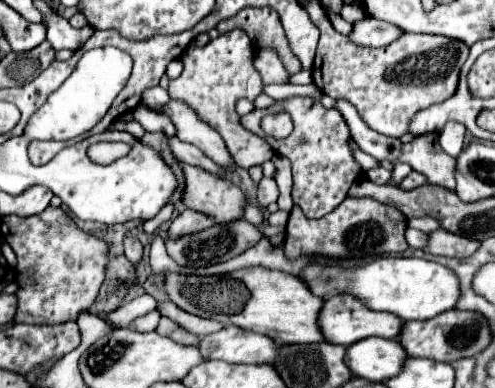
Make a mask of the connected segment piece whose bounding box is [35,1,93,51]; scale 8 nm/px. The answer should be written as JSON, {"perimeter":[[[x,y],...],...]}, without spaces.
{"perimeter":[[[41,1],[41,5],[35,5],[45,21],[47,21],[47,35],[53,39],[53,47],[59,51],[59,49],[71,49],[71,51],[77,51],[91,35],[93,35],[93,27],[83,27],[83,29],[73,29],[69,25],[69,21],[65,17],[61,17],[59,13],[55,13],[45,1]]]}

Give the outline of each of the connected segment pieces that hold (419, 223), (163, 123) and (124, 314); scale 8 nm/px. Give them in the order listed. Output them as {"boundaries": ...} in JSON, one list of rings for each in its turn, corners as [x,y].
{"boundaries":[[[[417,217],[417,219],[409,219],[409,227],[419,229],[423,233],[433,233],[435,229],[439,229],[439,223],[433,217]]],[[[139,105],[139,107],[133,111],[133,119],[137,119],[137,121],[145,127],[145,131],[161,131],[161,133],[165,133],[165,135],[169,135],[169,137],[175,135],[173,123],[171,123],[167,117],[163,117],[163,115],[151,113],[145,105],[143,105],[143,107]]],[[[143,293],[143,295],[135,297],[133,301],[123,303],[117,311],[113,311],[113,313],[109,315],[109,321],[111,321],[113,325],[117,325],[119,329],[121,329],[121,327],[127,327],[133,319],[137,319],[137,317],[141,317],[141,315],[145,315],[145,313],[153,311],[153,309],[155,309],[155,305],[157,305],[155,297],[151,297],[151,295]]]]}

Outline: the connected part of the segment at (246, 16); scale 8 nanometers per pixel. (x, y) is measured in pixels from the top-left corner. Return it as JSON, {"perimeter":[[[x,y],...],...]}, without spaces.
{"perimeter":[[[245,7],[241,13],[237,13],[231,19],[225,19],[217,25],[221,33],[233,31],[233,29],[243,29],[255,51],[261,49],[277,49],[277,55],[290,75],[294,75],[302,70],[301,63],[293,53],[289,53],[287,38],[282,27],[279,15],[275,9],[264,7]]]}

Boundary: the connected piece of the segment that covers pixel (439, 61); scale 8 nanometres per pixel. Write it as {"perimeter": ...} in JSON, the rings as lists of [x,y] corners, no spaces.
{"perimeter":[[[317,13],[317,17],[313,15],[313,23],[321,31],[313,63],[313,83],[333,99],[351,101],[371,129],[389,137],[407,135],[411,119],[419,111],[455,93],[459,69],[469,55],[469,47],[461,41],[419,33],[403,33],[401,39],[387,47],[359,47],[337,33],[321,13]]]}

